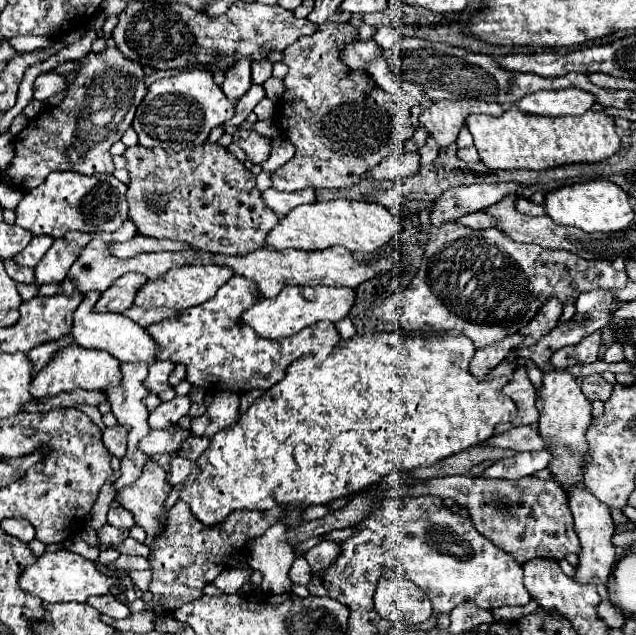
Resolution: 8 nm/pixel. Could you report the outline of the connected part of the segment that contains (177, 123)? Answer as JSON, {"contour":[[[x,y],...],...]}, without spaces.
{"contour":[[[191,70],[153,82],[135,112],[133,128],[139,136],[141,146],[159,146],[165,150],[181,152],[203,144],[209,132],[229,118],[233,118],[233,104],[227,100],[221,86],[215,84],[213,74],[207,70]]]}

